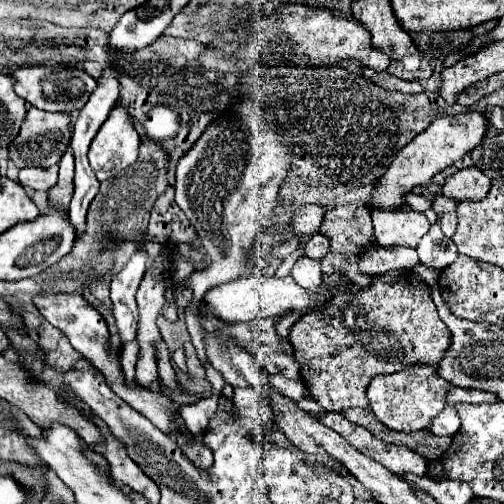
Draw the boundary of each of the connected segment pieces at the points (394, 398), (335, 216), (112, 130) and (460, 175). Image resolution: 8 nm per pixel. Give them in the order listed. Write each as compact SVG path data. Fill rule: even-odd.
M416 363L392 375L376 375L370 381L366 395L370 399L370 409L388 429L412 433L426 429L432 423L432 419L444 411L450 387L452 385L446 379L442 379L432 365Z
M366 205L334 207L326 213L320 227L322 235L330 239L330 251L358 255L366 249L376 247L372 219Z
M118 105L110 111L104 127L92 139L88 161L98 181L118 175L138 157L140 135L132 127L132 117Z
M466 167L458 169L454 175L450 175L442 187L442 193L450 199L458 201L480 201L490 191L490 179L480 171L480 167Z

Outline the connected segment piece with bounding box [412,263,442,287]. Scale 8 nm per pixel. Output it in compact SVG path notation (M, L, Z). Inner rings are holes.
M418 263L414 269L412 269L428 287L436 287L438 285L438 279L440 279L440 273L442 269L434 269L434 267L426 267L424 263Z

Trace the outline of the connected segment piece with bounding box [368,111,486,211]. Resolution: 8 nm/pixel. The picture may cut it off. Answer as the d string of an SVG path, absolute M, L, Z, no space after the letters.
M476 111L458 113L454 117L440 117L436 119L426 131L416 135L404 149L398 151L394 161L390 163L388 171L378 179L378 185L372 191L370 211L384 209L384 211L400 211L406 207L406 195L420 183L430 183L430 179L444 171L448 165L460 161L468 151L472 151L484 137L486 131L486 117Z

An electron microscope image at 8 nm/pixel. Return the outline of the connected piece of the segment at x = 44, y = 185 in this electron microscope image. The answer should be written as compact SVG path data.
M58 164L49 168L23 168L19 172L19 183L38 191L48 191L58 181Z

